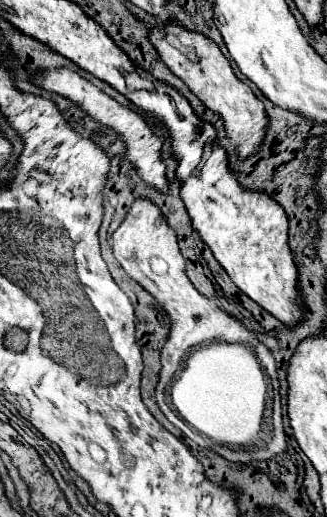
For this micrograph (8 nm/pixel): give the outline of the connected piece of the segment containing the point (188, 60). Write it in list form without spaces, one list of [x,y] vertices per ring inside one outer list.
[[[169,21],[161,29],[149,29],[147,37],[165,65],[187,83],[187,87],[215,113],[219,113],[225,121],[227,137],[237,145],[239,157],[253,155],[265,137],[267,113],[263,103],[255,97],[255,93],[245,85],[231,69],[229,59],[221,53],[219,45],[205,37],[203,33],[185,29],[179,21]]]

